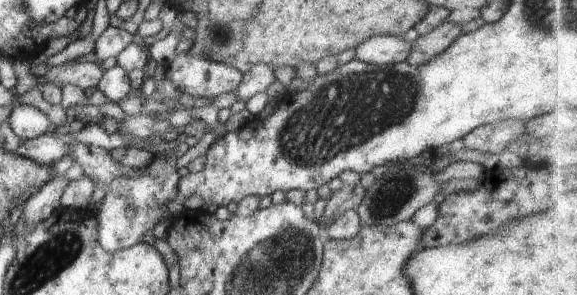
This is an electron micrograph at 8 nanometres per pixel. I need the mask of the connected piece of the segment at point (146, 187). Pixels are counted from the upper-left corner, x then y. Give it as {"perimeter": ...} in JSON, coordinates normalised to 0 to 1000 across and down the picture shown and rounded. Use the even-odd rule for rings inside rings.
{"perimeter":[[[151,481],[121,495],[118,522],[130,549],[142,563],[144,590],[156,600],[166,627],[184,644],[175,705],[163,715],[163,739],[170,753],[170,820],[184,854],[205,854],[236,827],[250,824],[250,800],[274,746],[288,722],[291,681],[298,681],[310,661],[310,610],[307,569],[307,532],[289,525],[288,542],[279,525],[267,525],[260,556],[251,569],[248,590],[218,600],[211,583],[215,566],[208,549],[194,536],[191,508],[177,498],[156,495]],[[231,692],[231,712],[225,708]]]}

